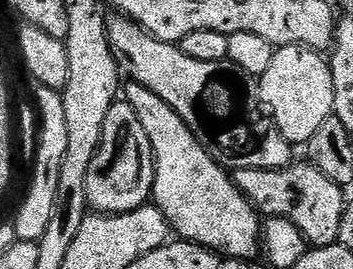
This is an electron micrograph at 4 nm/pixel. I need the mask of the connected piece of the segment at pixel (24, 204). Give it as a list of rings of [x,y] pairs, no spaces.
[[[45,88],[37,91],[36,110],[44,110],[46,114],[46,134],[43,135],[42,153],[39,154],[38,177],[35,178],[34,190],[31,191],[30,198],[25,195],[20,198],[16,206],[18,222],[16,225],[16,236],[19,242],[39,242],[48,232],[48,224],[52,224],[52,212],[56,212],[56,192],[60,192],[60,172],[64,168],[64,155],[68,152],[68,123],[64,120],[64,100],[57,90],[47,90]]]

